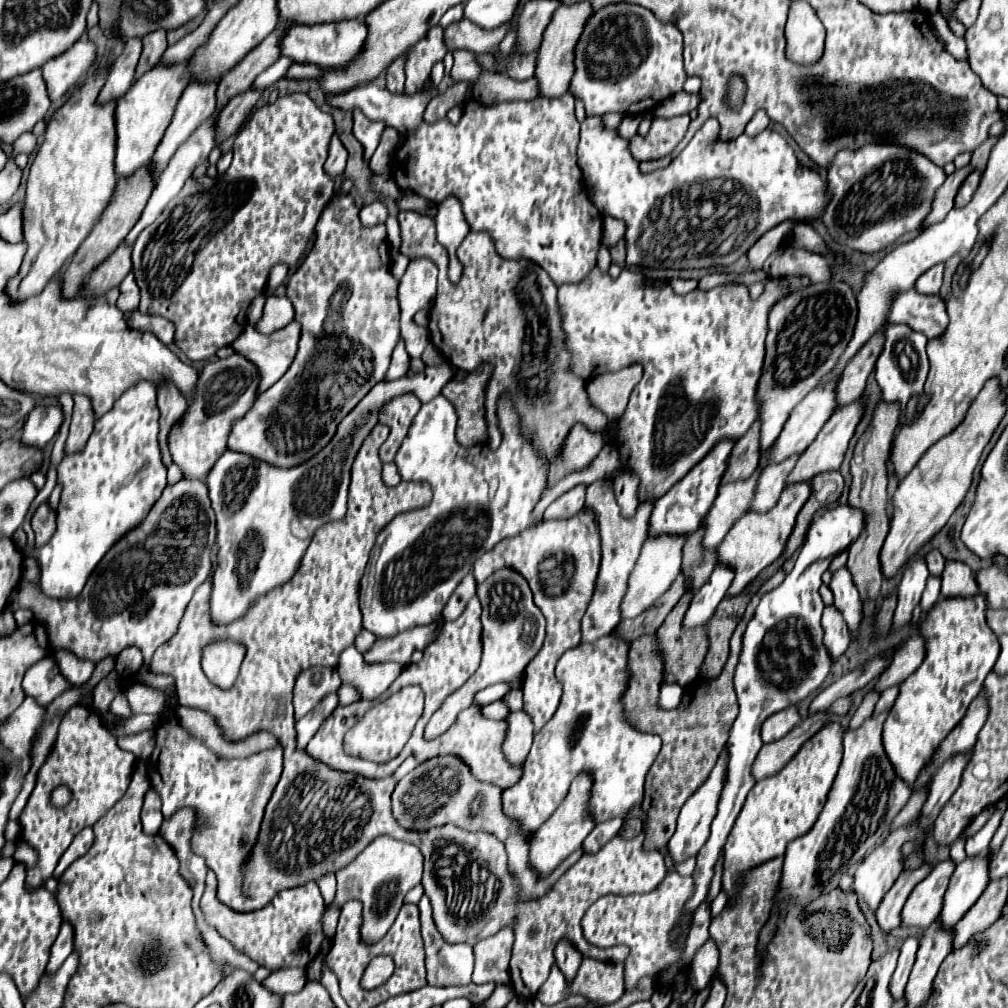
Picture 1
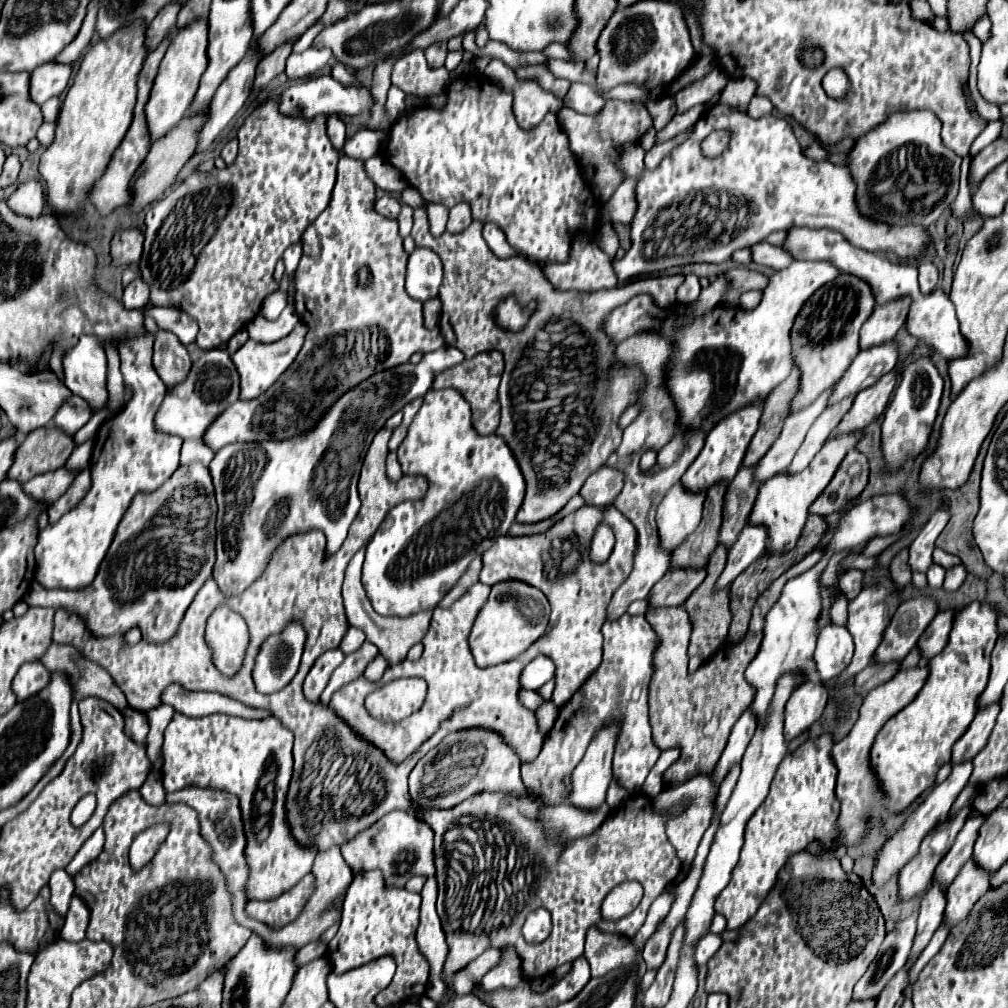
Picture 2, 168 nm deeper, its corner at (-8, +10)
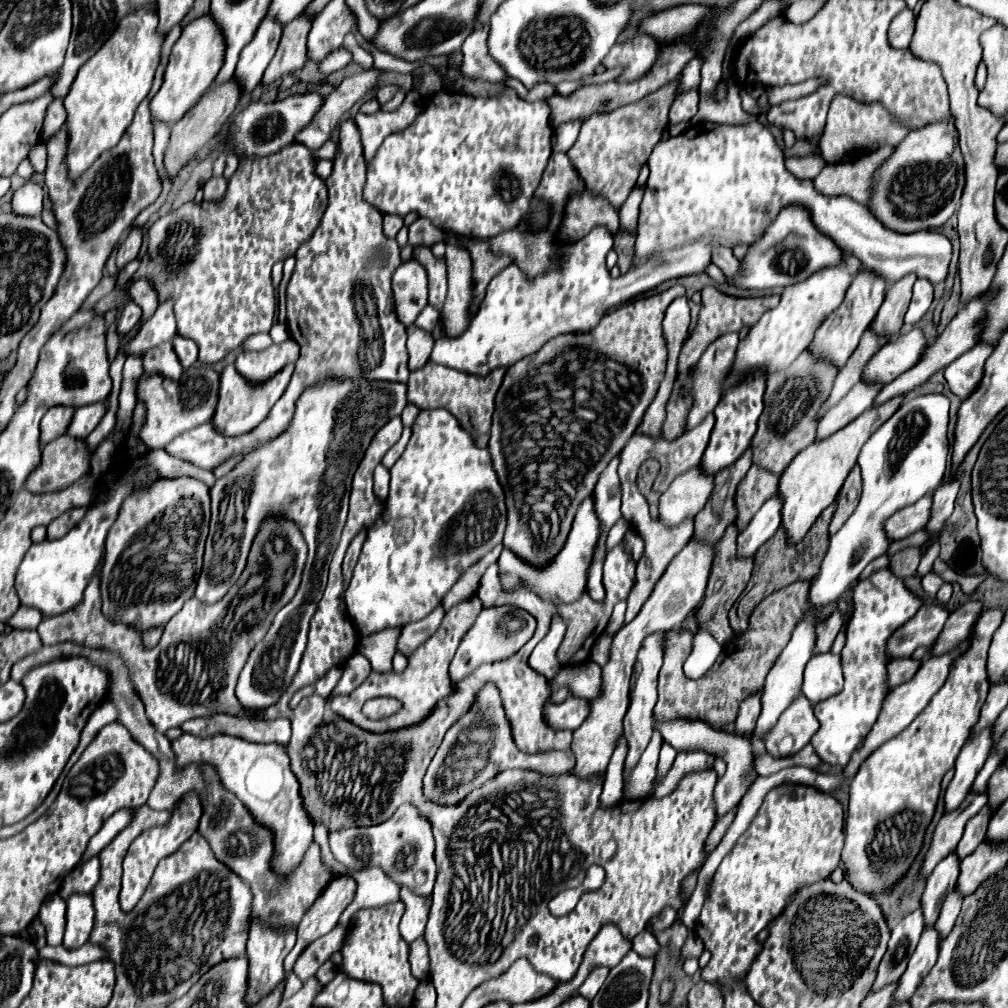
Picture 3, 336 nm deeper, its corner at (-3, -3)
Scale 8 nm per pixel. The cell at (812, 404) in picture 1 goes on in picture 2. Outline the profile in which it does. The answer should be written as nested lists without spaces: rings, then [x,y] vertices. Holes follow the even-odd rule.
[[[885,343],[879,347],[871,347],[859,351],[859,355],[849,365],[849,371],[837,379],[833,391],[829,395],[829,405],[839,403],[839,399],[847,399],[857,395],[861,389],[875,385],[885,373],[889,373],[897,363],[895,343]]]

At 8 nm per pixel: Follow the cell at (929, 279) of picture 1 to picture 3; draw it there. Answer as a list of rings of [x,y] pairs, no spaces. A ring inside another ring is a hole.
[[[916,280],[914,296],[904,316],[904,324],[916,324],[932,304],[932,284],[928,280]]]

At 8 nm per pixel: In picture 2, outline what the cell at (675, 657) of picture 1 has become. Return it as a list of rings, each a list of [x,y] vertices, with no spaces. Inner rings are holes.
[[[717,545],[717,549],[713,551],[713,555],[711,555],[711,559],[709,559],[709,563],[705,567],[705,571],[707,571],[705,583],[701,583],[701,587],[697,587],[697,591],[693,591],[693,595],[689,595],[689,599],[683,603],[683,609],[689,613],[691,625],[693,625],[691,641],[689,641],[689,657],[701,655],[703,659],[709,659],[711,655],[717,653],[717,649],[723,645],[723,641],[727,637],[729,623],[731,623],[731,613],[729,613],[729,587],[727,589],[721,589],[721,591],[715,591],[713,589],[715,579],[719,577],[719,573],[725,567],[725,561],[727,561],[727,549],[723,545]]]

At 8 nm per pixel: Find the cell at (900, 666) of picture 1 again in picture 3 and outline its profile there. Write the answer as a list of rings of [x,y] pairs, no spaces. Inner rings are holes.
[[[970,600],[966,604],[962,604],[960,608],[956,608],[950,618],[946,620],[946,626],[944,630],[940,632],[936,644],[934,644],[934,650],[932,654],[934,656],[940,656],[944,652],[950,652],[956,648],[956,644],[960,644],[962,640],[968,638],[968,634],[972,632],[976,620],[980,618],[984,606],[980,600]]]

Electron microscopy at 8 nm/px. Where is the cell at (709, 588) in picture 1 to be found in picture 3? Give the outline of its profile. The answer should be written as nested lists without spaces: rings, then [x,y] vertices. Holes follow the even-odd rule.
[[[774,496],[762,504],[748,528],[738,536],[738,556],[754,556],[756,550],[774,536],[782,522],[782,496]]]

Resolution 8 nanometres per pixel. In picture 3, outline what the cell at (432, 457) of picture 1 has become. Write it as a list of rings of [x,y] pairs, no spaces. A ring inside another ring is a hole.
[[[444,408],[422,410],[418,414],[412,426],[412,438],[390,474],[390,492],[384,500],[384,510],[368,528],[358,564],[344,594],[348,614],[360,636],[428,616],[456,584],[460,574],[502,542],[506,526],[504,490],[492,468],[488,450],[478,448],[472,436]]]

